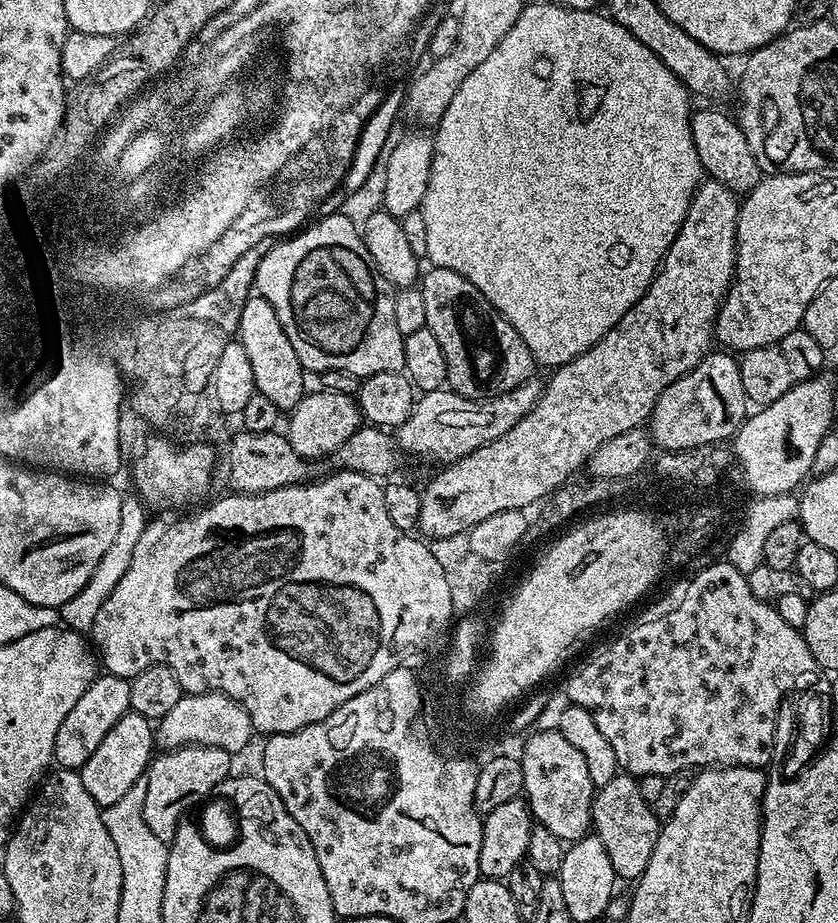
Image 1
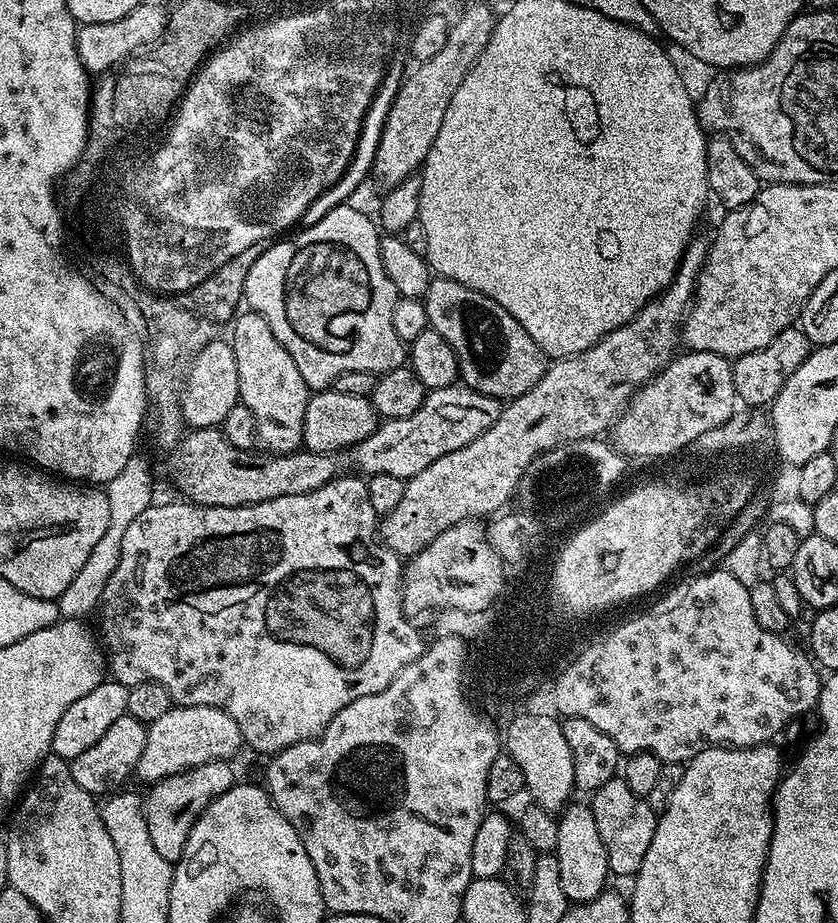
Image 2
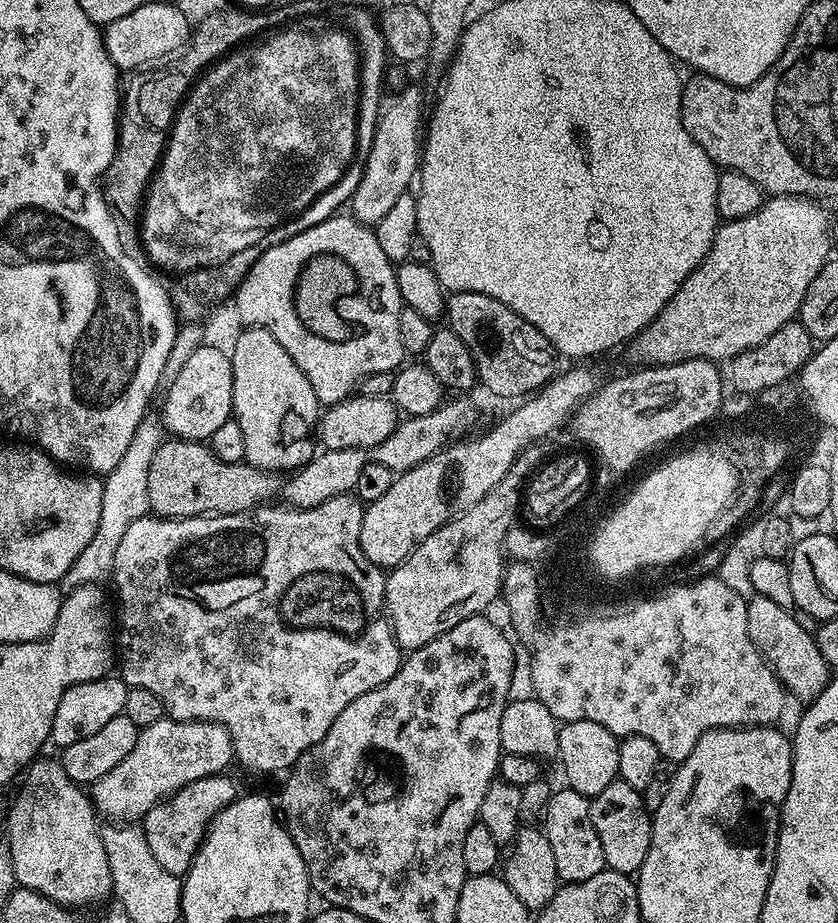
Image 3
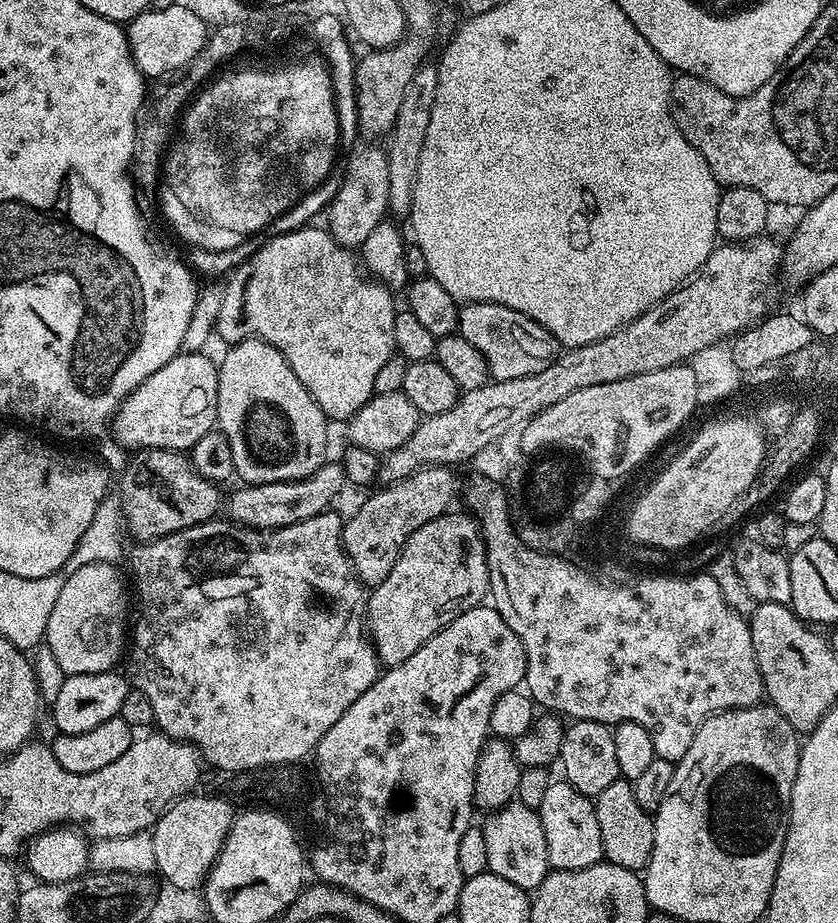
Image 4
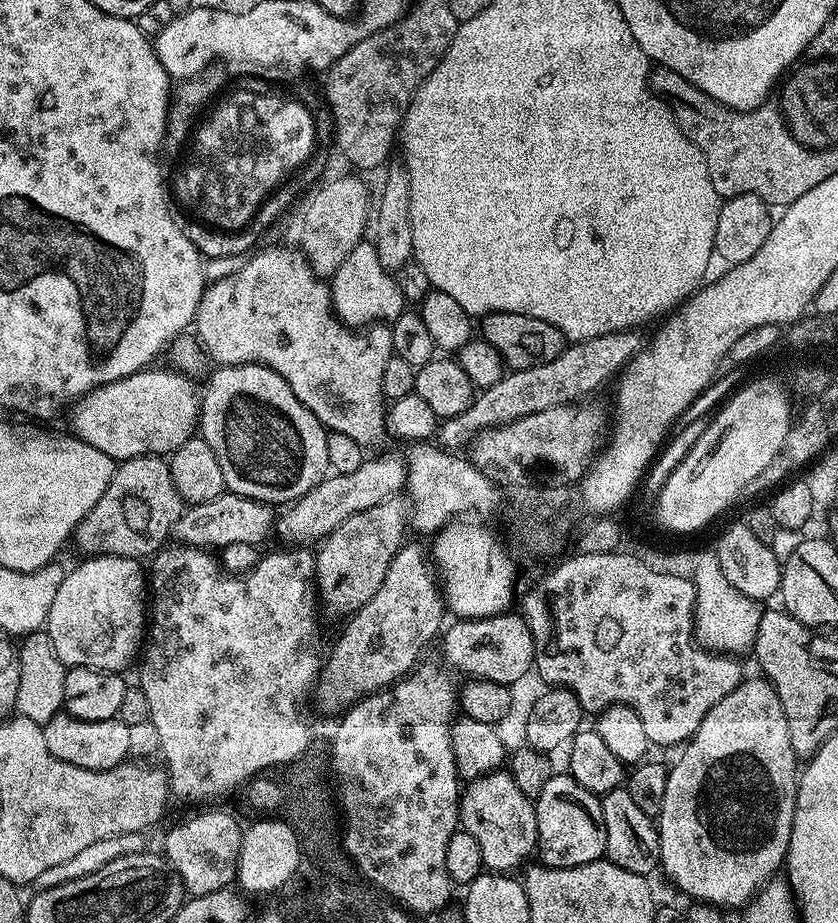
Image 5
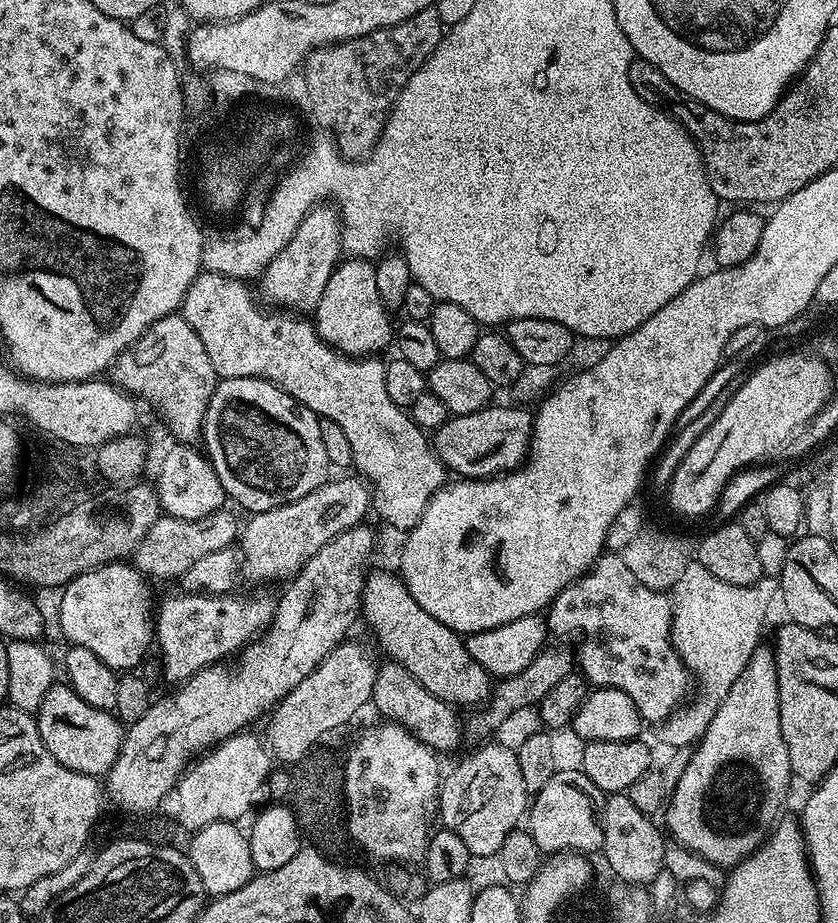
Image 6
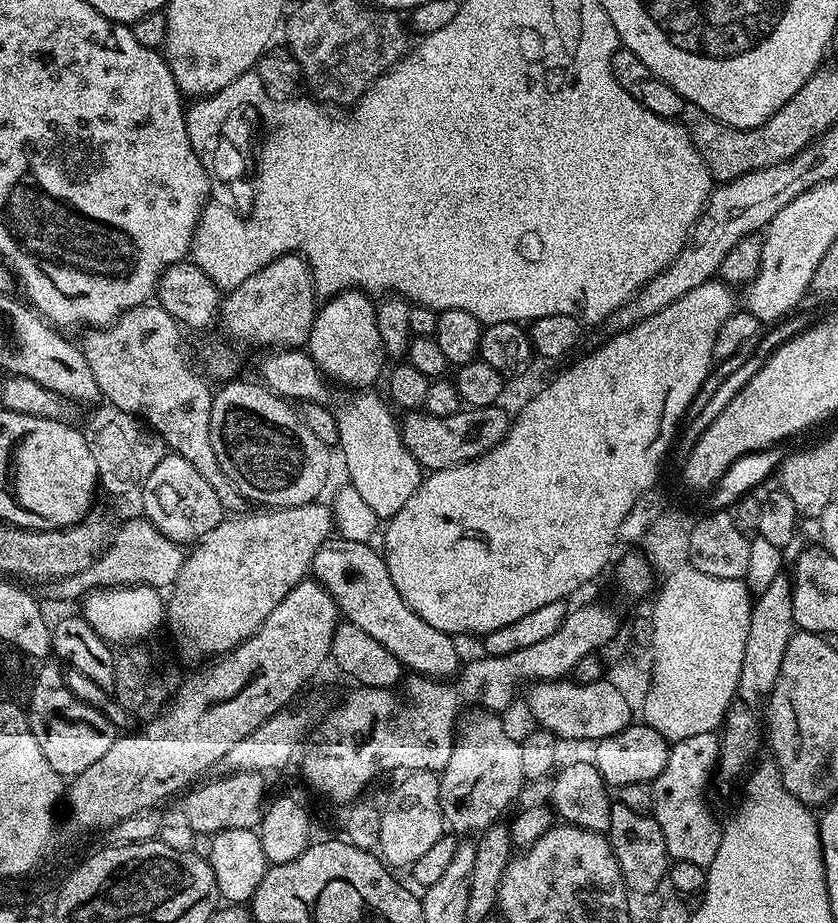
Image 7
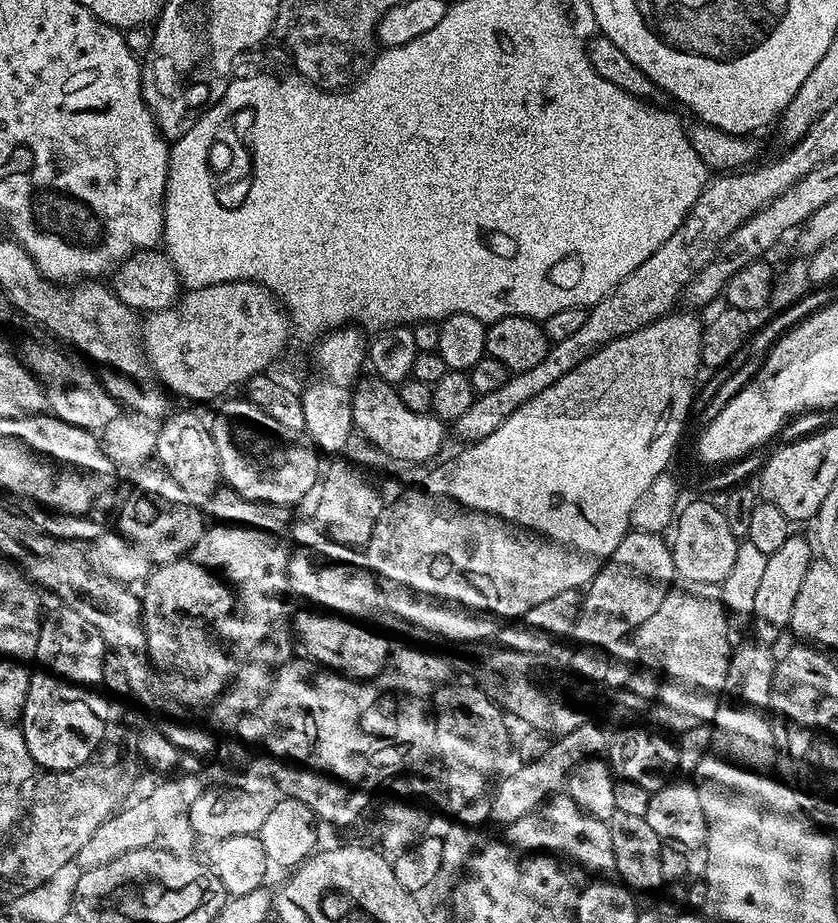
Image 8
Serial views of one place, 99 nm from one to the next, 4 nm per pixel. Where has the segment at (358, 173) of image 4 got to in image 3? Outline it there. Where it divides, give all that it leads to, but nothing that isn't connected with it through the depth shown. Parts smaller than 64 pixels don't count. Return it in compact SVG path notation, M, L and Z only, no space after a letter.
M404 88L380 113L376 122L374 138L370 142L370 154L363 161L364 173L358 190L350 201L351 215L362 224L375 226L413 187L418 176L422 155L422 133L426 128L424 96L416 88Z

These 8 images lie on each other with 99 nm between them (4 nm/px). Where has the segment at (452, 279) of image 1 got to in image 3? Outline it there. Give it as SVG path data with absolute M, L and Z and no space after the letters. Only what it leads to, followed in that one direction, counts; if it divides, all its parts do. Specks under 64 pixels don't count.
M451 293L446 300L446 324L466 342L466 350L474 358L479 387L496 396L527 397L557 375L558 353L552 343L514 310L486 294Z

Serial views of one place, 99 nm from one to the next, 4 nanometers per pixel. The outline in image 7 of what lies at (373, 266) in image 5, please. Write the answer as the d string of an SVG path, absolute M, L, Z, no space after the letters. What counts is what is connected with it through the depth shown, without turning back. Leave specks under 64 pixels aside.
M349 290L329 296L319 305L310 330L306 351L316 367L333 385L345 384L348 390L368 390L386 372L382 337L378 335L376 304L367 292Z

